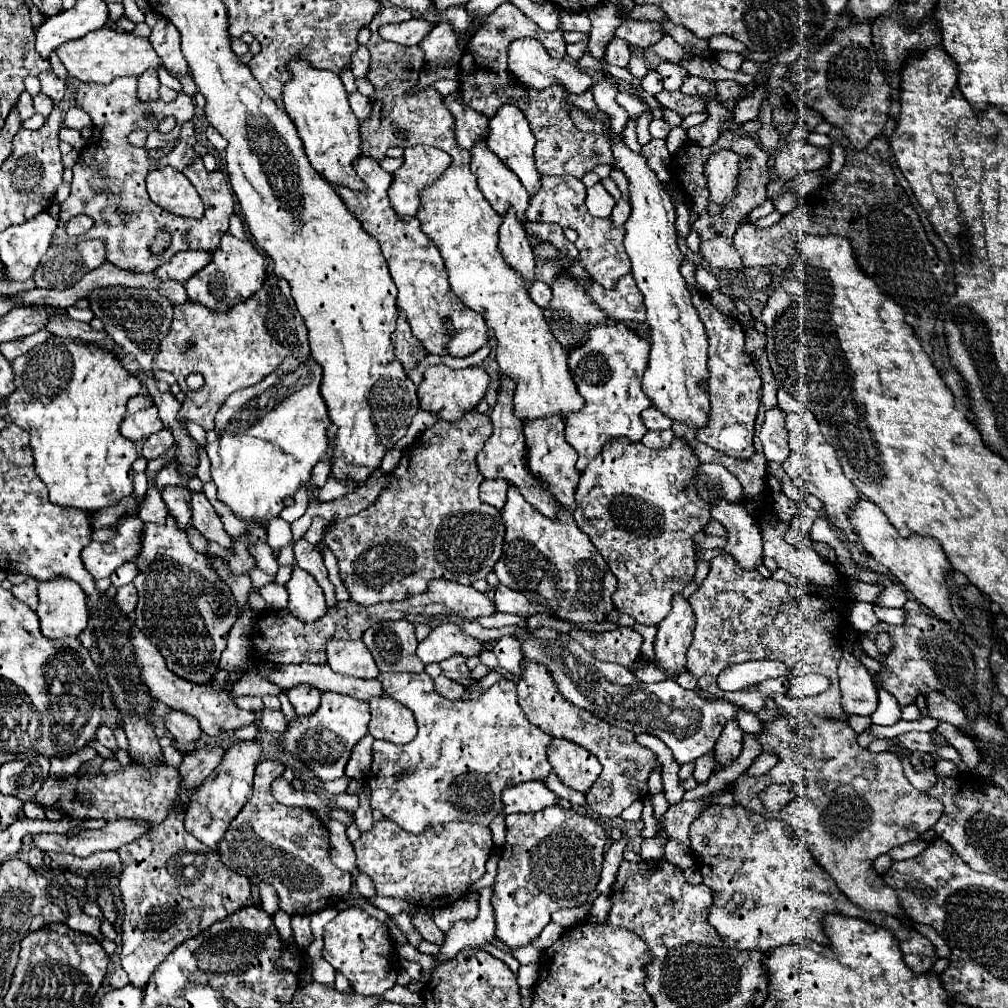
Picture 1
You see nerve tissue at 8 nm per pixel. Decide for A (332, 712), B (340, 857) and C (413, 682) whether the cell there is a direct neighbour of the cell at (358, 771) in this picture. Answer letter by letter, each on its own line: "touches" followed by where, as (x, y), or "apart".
A: touches (352, 751)
B: apart
C: touches (371, 758)

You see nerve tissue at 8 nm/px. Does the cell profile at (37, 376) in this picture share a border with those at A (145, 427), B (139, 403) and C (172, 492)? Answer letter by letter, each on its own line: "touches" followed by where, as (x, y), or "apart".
A: touches (122, 434)
B: touches (128, 401)
C: apart

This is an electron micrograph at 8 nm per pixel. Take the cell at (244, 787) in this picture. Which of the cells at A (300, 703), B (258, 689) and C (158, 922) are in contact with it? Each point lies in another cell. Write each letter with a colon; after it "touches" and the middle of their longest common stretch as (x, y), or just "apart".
A: apart
B: apart
C: touches (192, 834)

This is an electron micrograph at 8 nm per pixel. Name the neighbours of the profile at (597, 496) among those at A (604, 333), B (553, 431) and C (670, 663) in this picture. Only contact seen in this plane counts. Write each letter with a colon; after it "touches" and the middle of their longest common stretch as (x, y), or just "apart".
A: touches (603, 446)
B: touches (574, 492)
C: touches (670, 609)

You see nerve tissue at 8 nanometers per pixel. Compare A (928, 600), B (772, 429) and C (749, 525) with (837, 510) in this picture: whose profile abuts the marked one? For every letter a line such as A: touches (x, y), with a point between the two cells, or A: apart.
A: touches (852, 527)
B: touches (786, 439)
C: apart

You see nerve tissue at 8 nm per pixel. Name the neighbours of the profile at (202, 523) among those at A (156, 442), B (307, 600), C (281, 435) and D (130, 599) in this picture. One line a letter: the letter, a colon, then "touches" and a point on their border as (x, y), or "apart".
A: apart
B: apart
C: touches (219, 544)
D: apart

